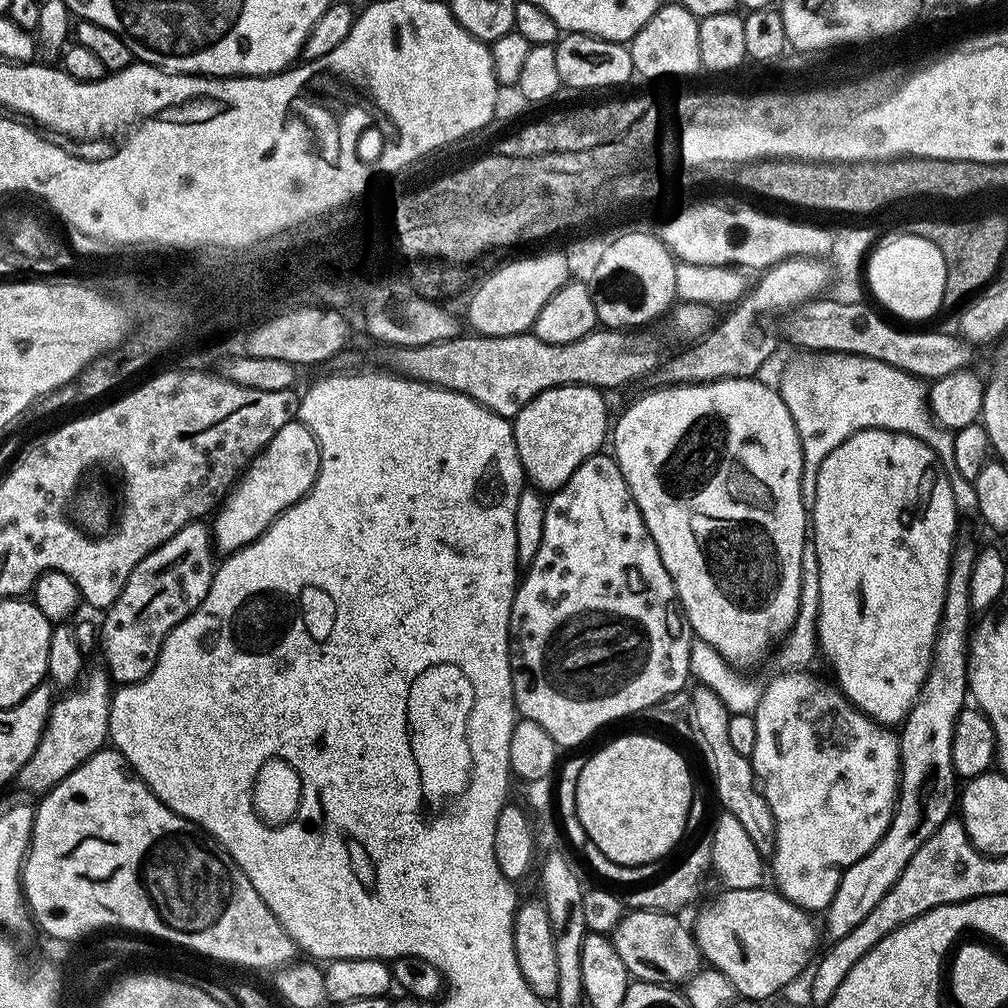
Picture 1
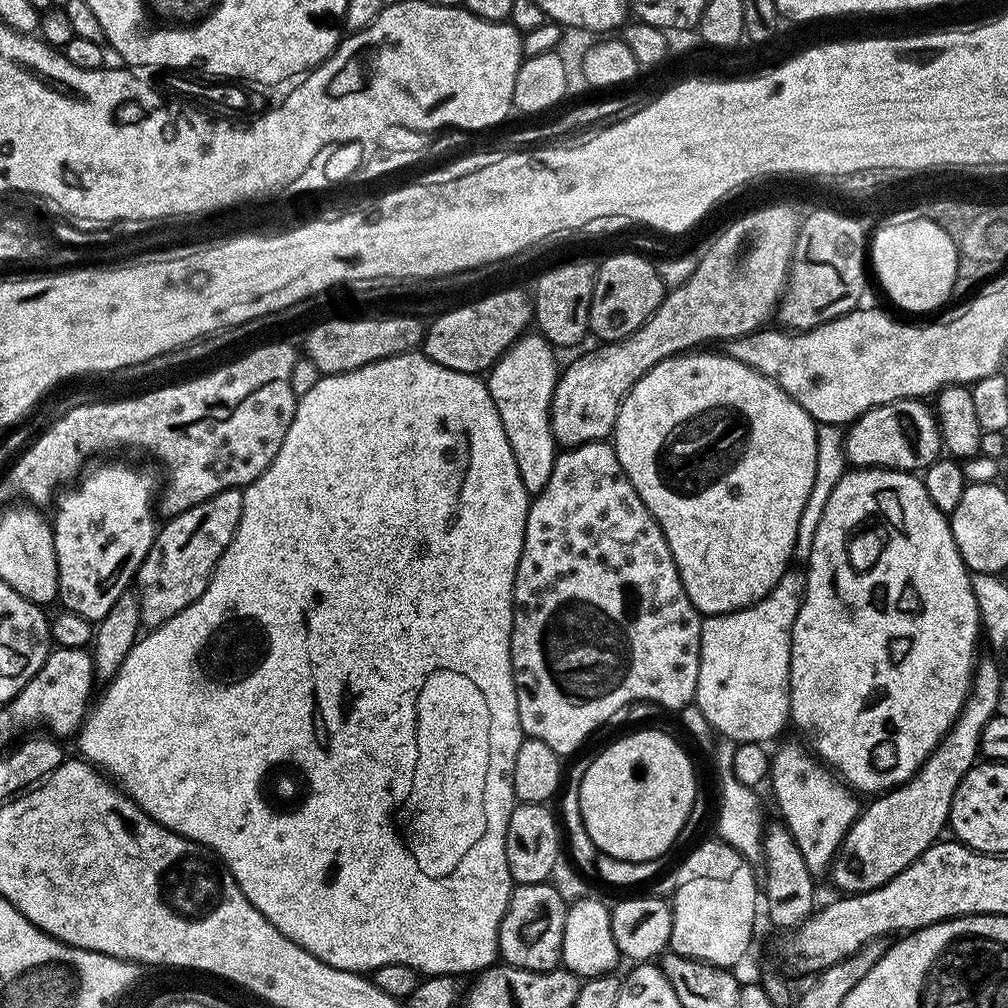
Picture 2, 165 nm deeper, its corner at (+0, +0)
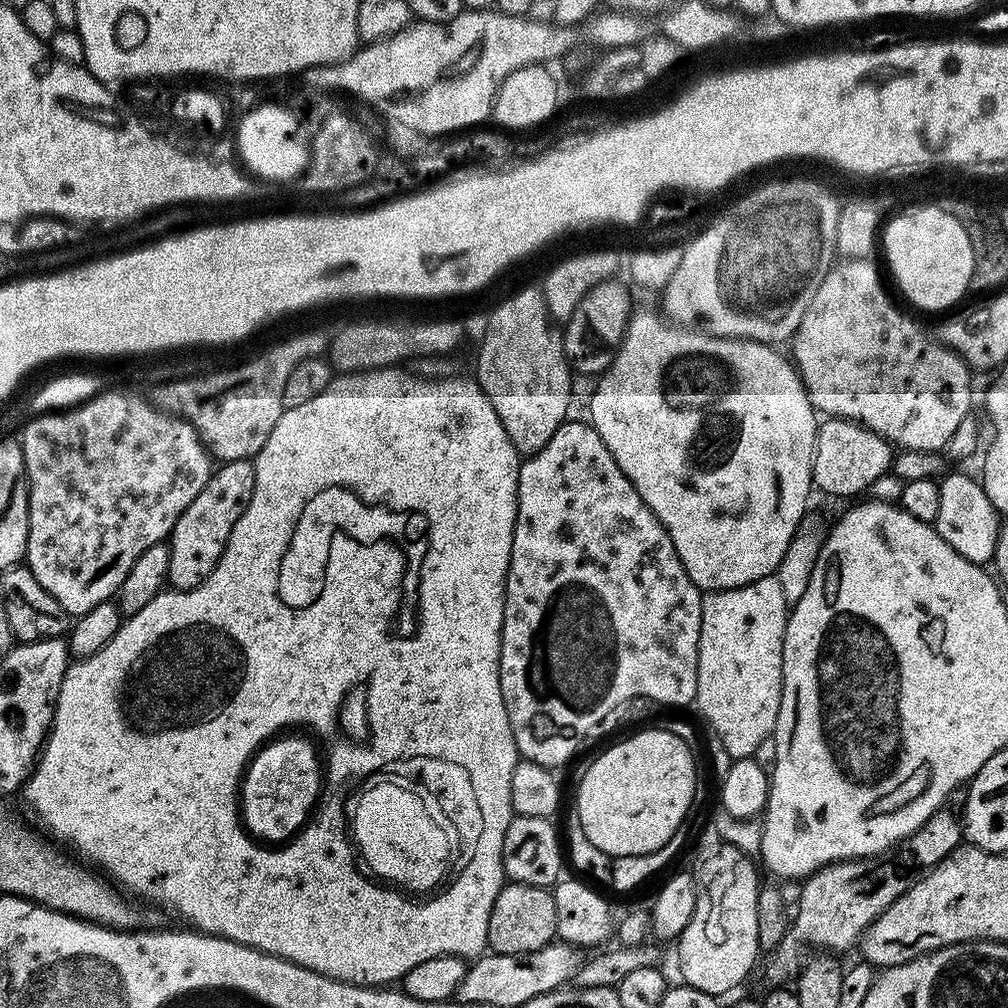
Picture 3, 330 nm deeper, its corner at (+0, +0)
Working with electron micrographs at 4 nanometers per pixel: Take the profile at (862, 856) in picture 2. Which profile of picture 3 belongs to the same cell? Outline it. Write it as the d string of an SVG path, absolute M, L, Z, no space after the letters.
M948 806L939 808L917 832L899 845L900 864L884 864L860 876L866 866L864 860L838 860L834 864L825 864L807 877L801 883L796 917L789 928L787 925L779 946L771 953L768 976L776 980L772 982L788 982L799 973L802 967L800 955L807 944L832 954L841 954L847 948L855 949L864 931L914 883L913 878L929 871L935 864L941 864L954 849L961 847L962 820L950 809Z

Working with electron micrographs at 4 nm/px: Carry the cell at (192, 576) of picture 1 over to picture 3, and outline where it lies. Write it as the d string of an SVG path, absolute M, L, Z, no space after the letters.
M251 459L226 460L217 468L220 469L208 481L203 481L198 498L194 498L194 502L182 510L167 541L170 550L168 584L178 592L196 588L210 578L230 542L230 530L234 530L234 522L242 518L252 497L256 465Z

